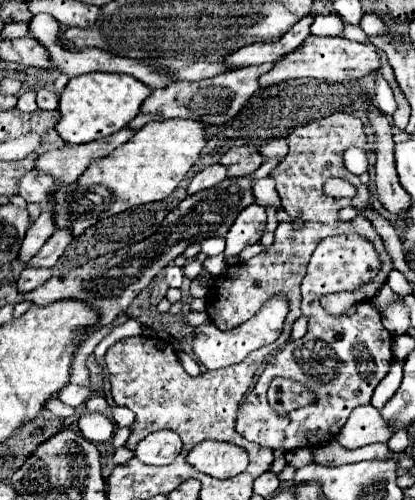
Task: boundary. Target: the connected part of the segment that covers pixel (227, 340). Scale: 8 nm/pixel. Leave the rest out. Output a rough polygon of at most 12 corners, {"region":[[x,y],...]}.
{"region":[[284,295],[244,325],[196,327],[192,351],[206,369],[240,363],[274,343],[288,315]]}

